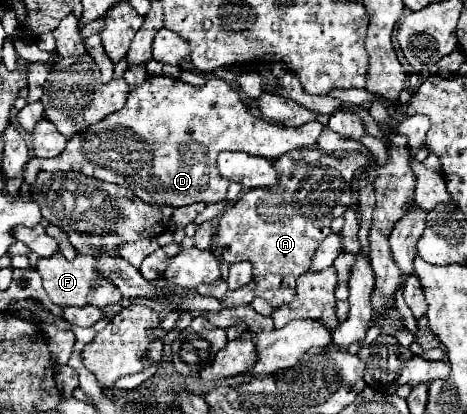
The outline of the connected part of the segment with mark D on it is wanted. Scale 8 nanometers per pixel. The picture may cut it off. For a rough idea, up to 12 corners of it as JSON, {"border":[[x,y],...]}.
{"border":[[149,76],[119,112],[31,158],[143,202],[225,200],[219,152],[317,148],[237,88]]}

